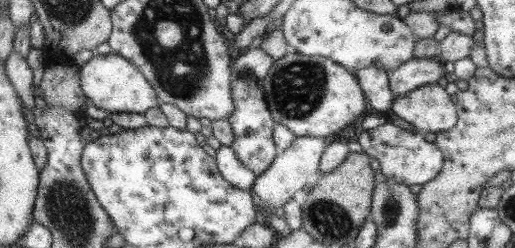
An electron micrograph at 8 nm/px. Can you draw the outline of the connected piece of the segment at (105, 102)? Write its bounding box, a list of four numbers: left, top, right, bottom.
[78,52,162,114]

